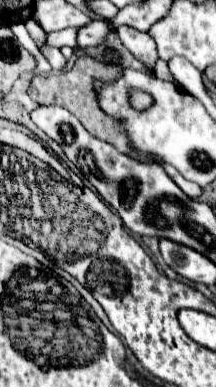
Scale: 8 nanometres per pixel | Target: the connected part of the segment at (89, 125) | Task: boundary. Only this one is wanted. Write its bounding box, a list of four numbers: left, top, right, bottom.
[29,57,131,153]

